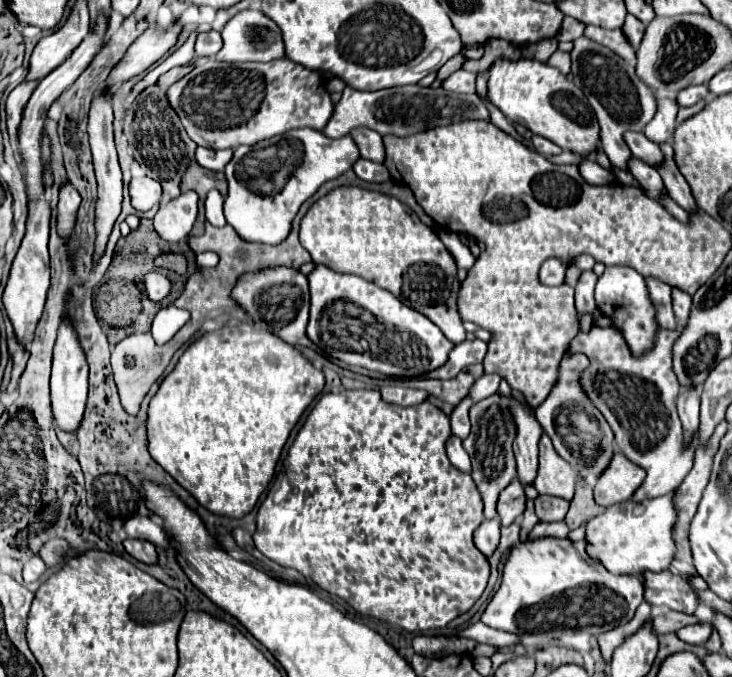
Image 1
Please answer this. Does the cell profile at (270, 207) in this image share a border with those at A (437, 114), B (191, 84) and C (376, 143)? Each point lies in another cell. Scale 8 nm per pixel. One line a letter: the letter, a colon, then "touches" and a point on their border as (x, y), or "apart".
A: touches (333, 138)
B: touches (297, 128)
C: touches (356, 144)

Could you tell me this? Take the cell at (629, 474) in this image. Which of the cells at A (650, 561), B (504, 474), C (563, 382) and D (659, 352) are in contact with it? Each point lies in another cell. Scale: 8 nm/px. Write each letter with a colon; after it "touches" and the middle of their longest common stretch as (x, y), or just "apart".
A: touches (618, 503)
B: apart
C: touches (606, 468)
D: touches (631, 461)

